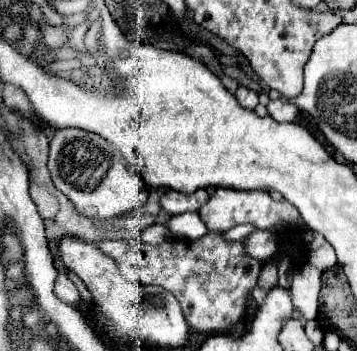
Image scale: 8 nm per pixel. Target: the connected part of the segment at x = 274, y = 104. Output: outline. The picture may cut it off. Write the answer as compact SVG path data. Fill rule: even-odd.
M275 99L275 101L269 101L267 105L269 109L269 115L275 119L275 121L293 121L299 113L299 109L293 105L293 103L287 103L283 99Z

